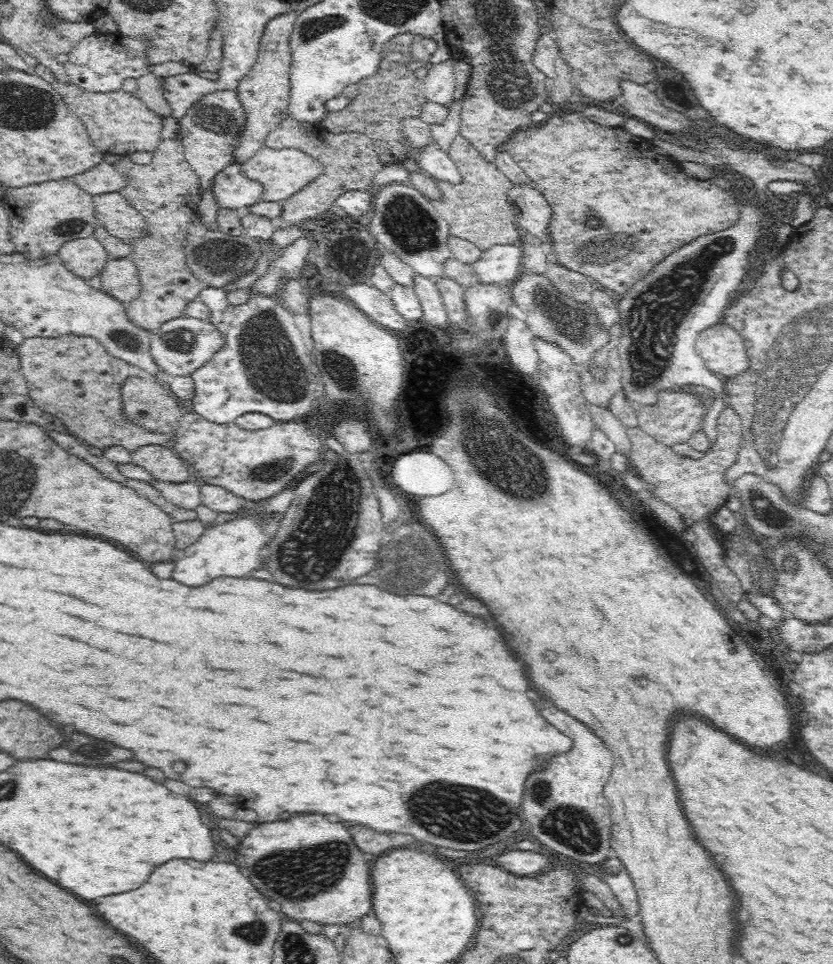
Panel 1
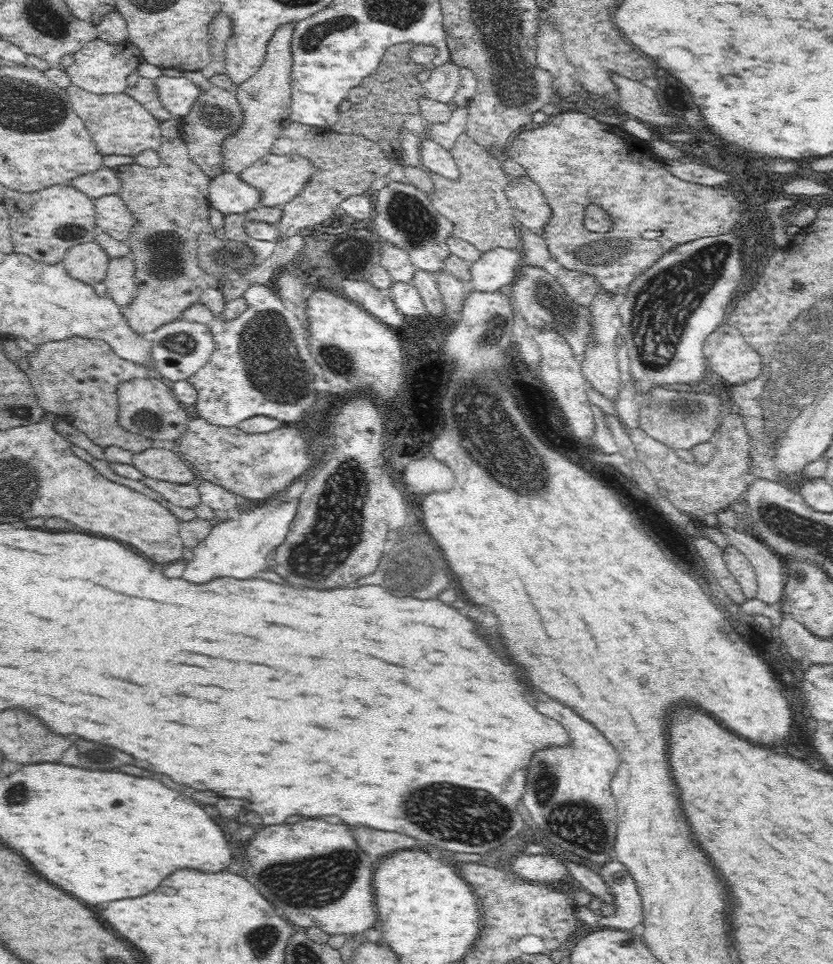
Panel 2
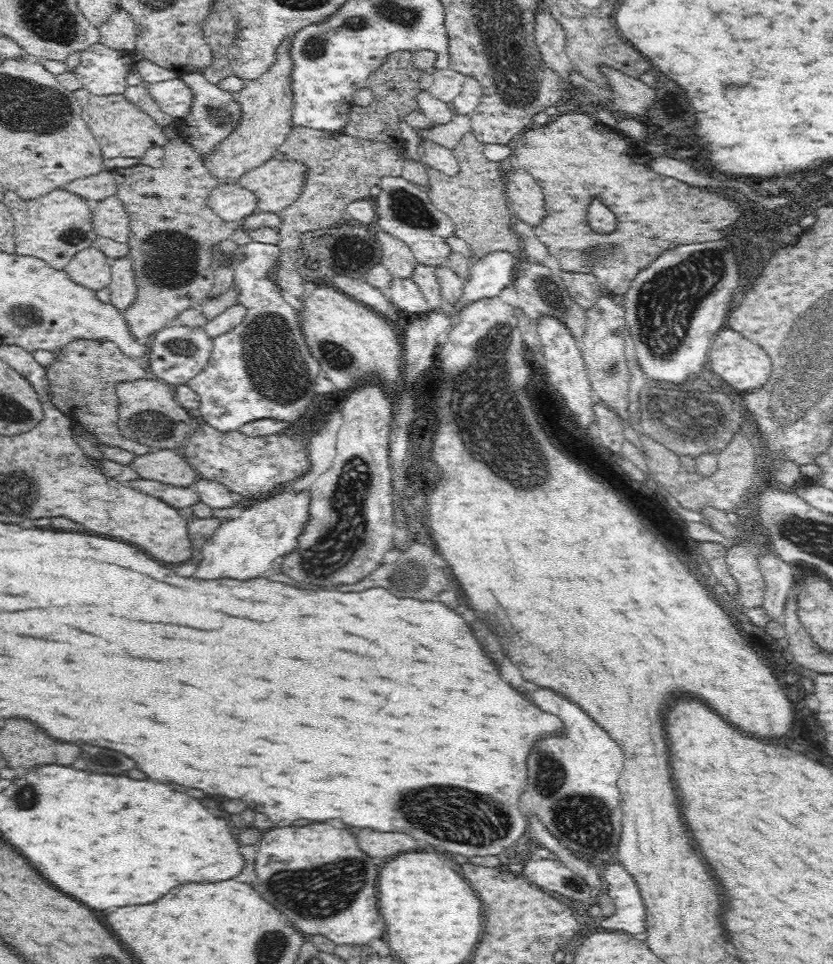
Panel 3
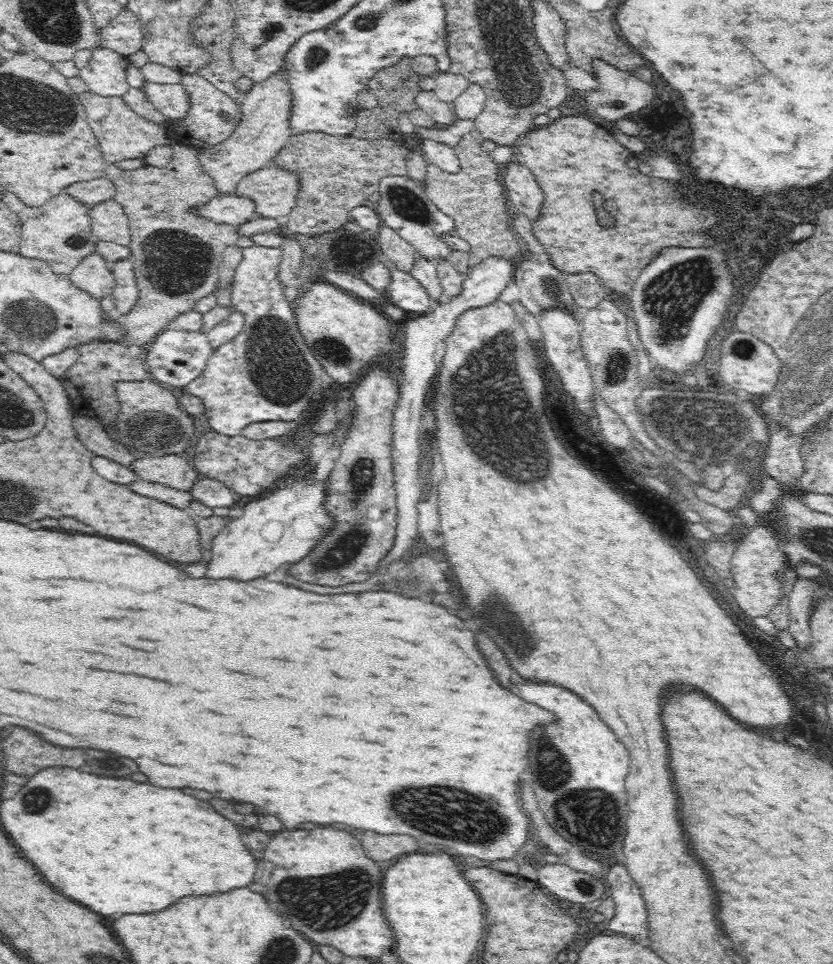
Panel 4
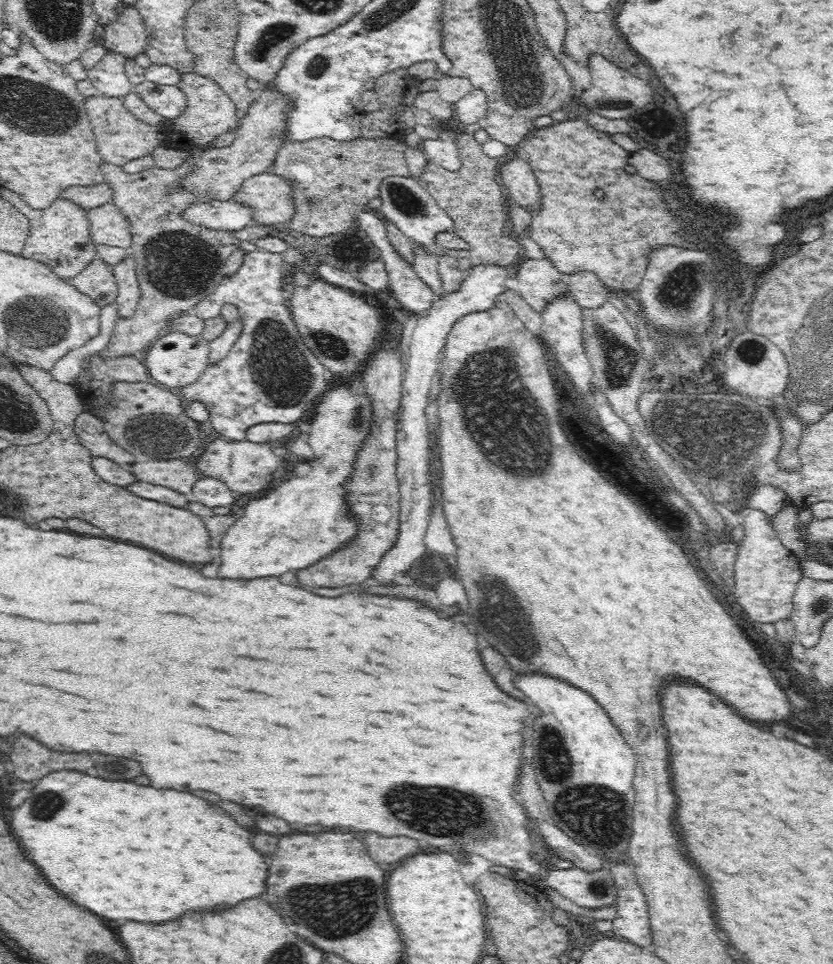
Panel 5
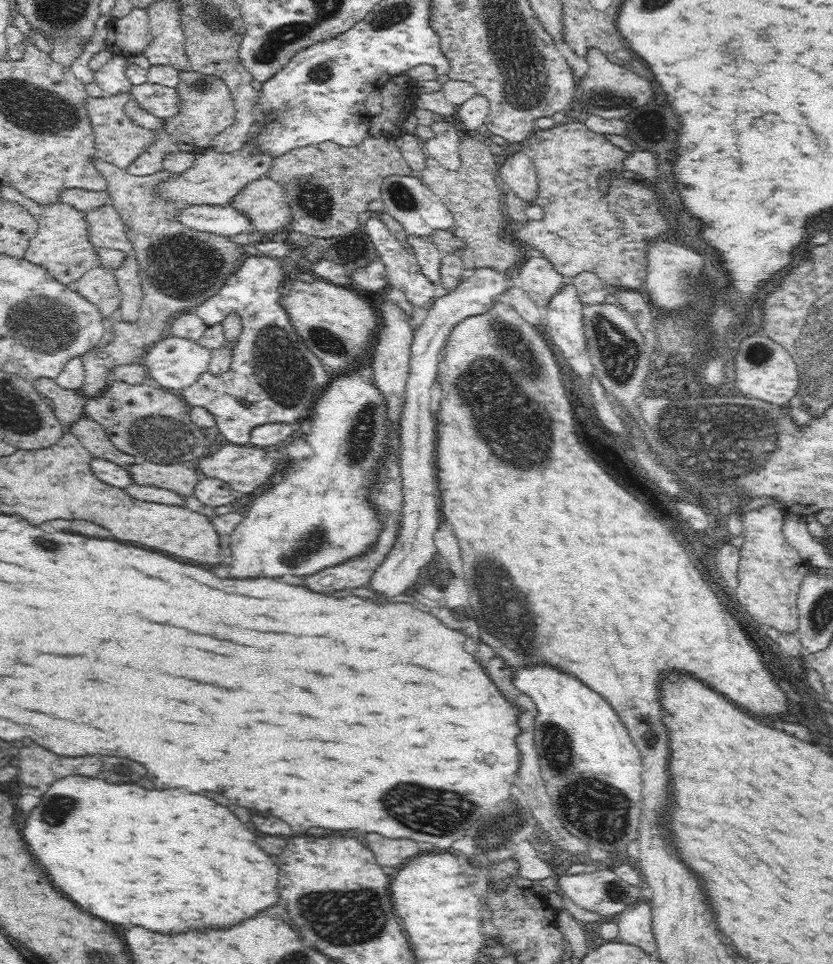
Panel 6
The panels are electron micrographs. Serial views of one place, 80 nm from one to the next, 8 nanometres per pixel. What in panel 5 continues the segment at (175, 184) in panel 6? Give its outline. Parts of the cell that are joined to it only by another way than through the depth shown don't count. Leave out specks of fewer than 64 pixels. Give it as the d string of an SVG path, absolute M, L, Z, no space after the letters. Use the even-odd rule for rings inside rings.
M270 88L256 92L256 98L250 102L244 118L235 128L234 140L223 147L198 148L191 150L196 170L190 172L184 180L184 188L194 194L210 194L212 199L232 198L240 190L245 178L269 170L278 154L278 150L288 140L286 120L288 120L289 97L280 90Z

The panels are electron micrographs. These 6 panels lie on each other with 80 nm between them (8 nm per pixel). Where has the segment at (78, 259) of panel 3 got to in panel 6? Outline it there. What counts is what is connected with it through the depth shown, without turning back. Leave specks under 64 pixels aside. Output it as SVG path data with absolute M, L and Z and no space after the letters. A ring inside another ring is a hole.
M97 263L70 286L84 298L95 303L103 318L114 317L114 310L118 309L120 304L120 289L111 269Z

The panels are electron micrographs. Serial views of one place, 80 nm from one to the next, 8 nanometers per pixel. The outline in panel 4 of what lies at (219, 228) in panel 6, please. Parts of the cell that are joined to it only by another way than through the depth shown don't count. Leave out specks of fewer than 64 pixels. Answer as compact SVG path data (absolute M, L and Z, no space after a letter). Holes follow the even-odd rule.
M218 191L214 198L204 203L197 215L203 215L217 223L238 227L258 215L254 199L239 195L236 191Z

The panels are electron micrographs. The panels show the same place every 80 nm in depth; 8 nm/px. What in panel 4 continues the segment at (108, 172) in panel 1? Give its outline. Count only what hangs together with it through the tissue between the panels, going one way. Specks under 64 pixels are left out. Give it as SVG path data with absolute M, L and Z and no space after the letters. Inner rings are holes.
M105 174L103 177L73 182L64 191L79 199L80 202L93 206L99 202L114 198L115 190L114 182Z

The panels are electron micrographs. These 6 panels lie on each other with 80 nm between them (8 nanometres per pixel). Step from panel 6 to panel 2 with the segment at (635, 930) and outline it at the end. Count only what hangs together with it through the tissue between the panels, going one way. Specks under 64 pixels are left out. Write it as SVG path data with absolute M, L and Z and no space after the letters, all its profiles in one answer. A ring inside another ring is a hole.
M618 860L604 863L601 878L609 885L616 901L613 915L605 916L592 911L588 906L577 906L576 917L590 926L600 926L623 931L630 931L642 922L641 896L634 879Z

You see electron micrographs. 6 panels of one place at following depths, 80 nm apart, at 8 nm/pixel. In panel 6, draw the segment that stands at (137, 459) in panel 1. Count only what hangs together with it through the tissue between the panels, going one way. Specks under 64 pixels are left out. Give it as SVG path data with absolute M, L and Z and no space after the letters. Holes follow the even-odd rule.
M145 461L143 464L131 464L126 470L139 485L152 485L172 489L185 497L193 496L193 490L198 482L196 467L184 462L177 464L156 464Z

